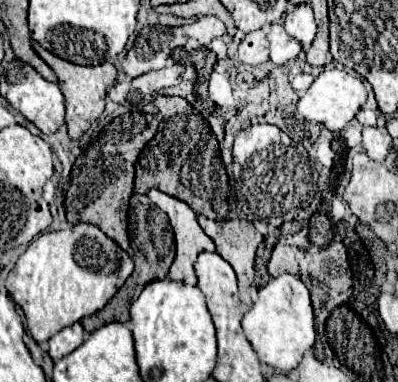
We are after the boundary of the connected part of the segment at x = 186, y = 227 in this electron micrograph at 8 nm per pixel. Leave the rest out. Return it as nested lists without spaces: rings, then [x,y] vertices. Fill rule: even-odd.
[[[151,189],[147,197],[167,213],[171,227],[175,231],[175,245],[177,245],[177,257],[169,270],[169,278],[176,281],[185,281],[187,285],[197,283],[197,275],[193,271],[193,263],[201,251],[215,251],[213,241],[203,233],[203,229],[197,223],[197,215],[193,209],[167,195],[159,189]]]

